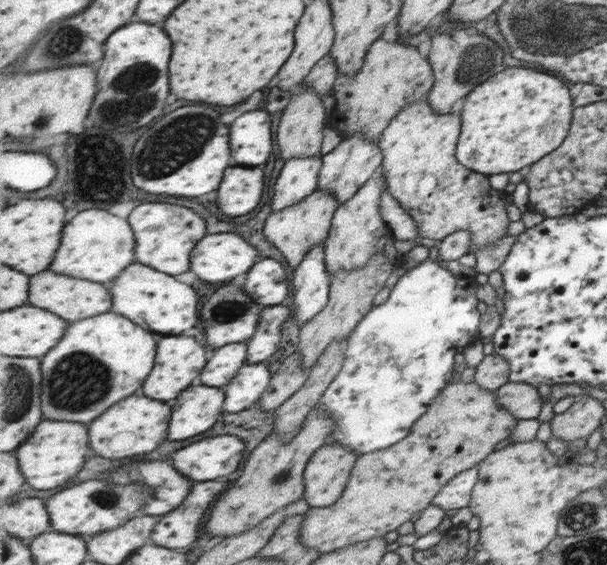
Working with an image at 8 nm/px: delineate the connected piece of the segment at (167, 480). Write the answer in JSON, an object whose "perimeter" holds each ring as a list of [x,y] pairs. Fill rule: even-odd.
{"perimeter":[[[134,462],[116,470],[112,474],[112,482],[144,482],[148,486],[156,486],[158,496],[146,506],[146,512],[154,516],[164,516],[182,506],[190,494],[190,488],[194,486],[194,482],[182,476],[170,462]]]}

